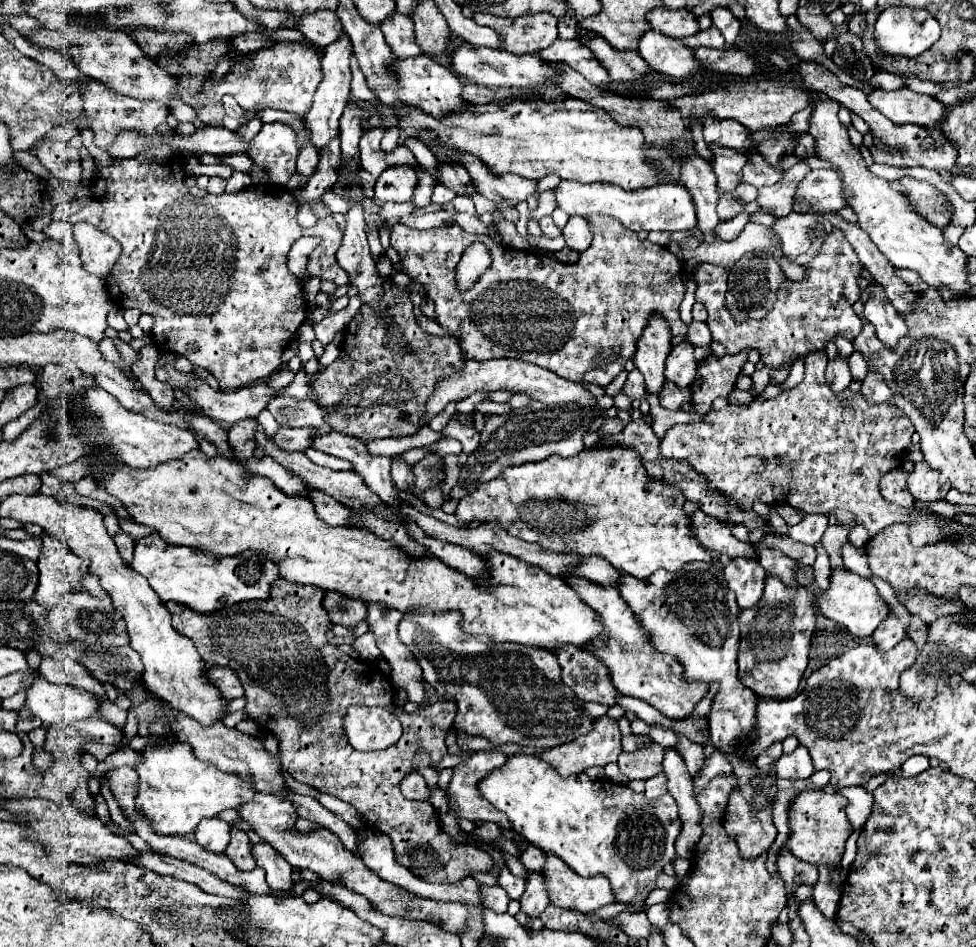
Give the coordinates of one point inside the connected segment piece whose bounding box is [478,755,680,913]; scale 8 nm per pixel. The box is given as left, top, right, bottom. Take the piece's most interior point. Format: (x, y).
(570, 816)

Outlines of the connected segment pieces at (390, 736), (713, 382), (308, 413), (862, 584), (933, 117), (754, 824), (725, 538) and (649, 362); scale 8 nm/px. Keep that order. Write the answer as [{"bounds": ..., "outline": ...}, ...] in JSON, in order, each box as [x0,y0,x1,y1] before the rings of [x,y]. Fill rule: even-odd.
[{"bounds":[342,705,400,751],"outline":[[[350,705],[342,727],[350,745],[358,751],[387,749],[400,739],[398,717],[382,707]],[[350,713],[362,713],[362,717],[350,717]]]},{"bounds":[690,347,751,415],"outline":[[[747,347],[736,355],[727,354],[724,357],[716,357],[714,353],[710,353],[704,361],[700,361],[698,375],[690,385],[692,403],[700,415],[706,415],[710,411],[714,399],[728,397],[734,391],[736,379],[751,350]],[[732,377],[734,377],[734,383],[732,383]]]},{"bounds":[266,395,324,427],"outline":[[[276,395],[266,409],[276,417],[280,425],[288,427],[320,427],[324,423],[322,407],[314,401],[302,401],[288,395]]]},{"bounds":[818,571,890,637],"outline":[[[832,571],[830,589],[818,597],[818,609],[824,617],[842,623],[856,637],[870,637],[876,627],[890,617],[890,605],[882,601],[872,581],[856,575],[854,571]]]},{"bounds":[868,89,946,125],"outline":[[[910,89],[872,91],[868,95],[868,101],[874,109],[878,109],[896,125],[938,125],[946,111],[938,99],[914,93]]]},{"bounds":[722,789,778,859],"outline":[[[738,789],[730,793],[722,825],[728,835],[736,839],[744,859],[758,859],[764,855],[778,835],[772,823],[772,809],[766,807],[764,811],[752,811]]]},{"bounds":[690,511,758,559],"outline":[[[696,511],[694,515],[690,515],[692,525],[694,525],[694,535],[698,537],[698,541],[702,541],[702,545],[710,551],[716,553],[724,553],[728,557],[748,557],[748,559],[758,559],[758,555],[752,555],[752,545],[746,541],[738,541],[730,529],[720,523],[716,517],[710,517],[702,511]]]},{"bounds":[634,313,672,395],"outline":[[[654,313],[638,339],[638,349],[634,353],[634,365],[646,379],[646,389],[654,395],[660,393],[666,377],[664,377],[664,361],[672,349],[670,345],[672,333],[666,319]]]}]

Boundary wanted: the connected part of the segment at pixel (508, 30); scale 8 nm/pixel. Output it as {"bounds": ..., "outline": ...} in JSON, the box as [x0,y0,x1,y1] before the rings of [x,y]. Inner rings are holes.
{"bounds":[472,13,558,55],"outline":[[[476,13],[472,19],[478,25],[494,29],[504,43],[502,49],[516,55],[536,53],[540,49],[546,49],[558,37],[556,29],[558,21],[554,21],[554,17],[550,17],[548,13],[518,17],[518,21],[494,17],[488,13]]]}

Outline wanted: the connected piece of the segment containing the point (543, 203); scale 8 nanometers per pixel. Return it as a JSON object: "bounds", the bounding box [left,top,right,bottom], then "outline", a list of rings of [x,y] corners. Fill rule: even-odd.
{"bounds":[532,189,558,219],"outline":[[[550,189],[550,191],[544,191],[544,193],[540,193],[538,207],[536,207],[536,211],[532,211],[532,217],[534,217],[534,219],[540,219],[540,217],[544,217],[544,215],[550,215],[556,207],[558,207],[558,205],[556,205],[556,197],[554,197],[552,189]]]}

